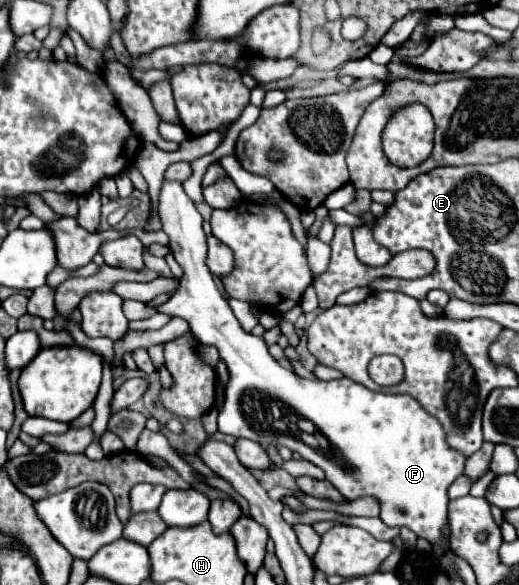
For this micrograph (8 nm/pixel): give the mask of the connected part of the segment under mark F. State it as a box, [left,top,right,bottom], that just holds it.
[155,181,465,543]

